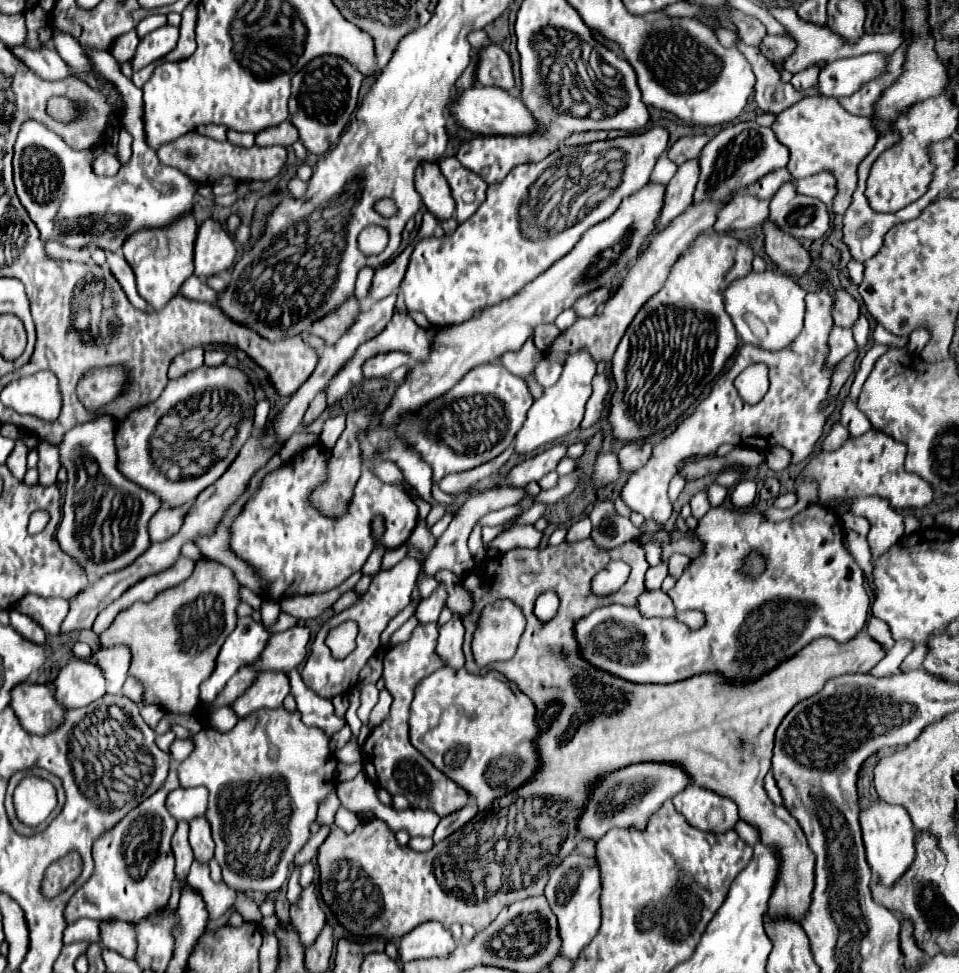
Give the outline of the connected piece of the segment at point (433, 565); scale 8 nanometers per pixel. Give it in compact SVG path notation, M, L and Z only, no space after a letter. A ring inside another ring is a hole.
M491 488L491 490L485 490L481 494L475 494L475 496L469 496L469 500L453 514L453 520L449 524L449 528L445 530L445 534L437 540L435 544L435 552L429 554L429 558L425 560L425 566L423 566L423 574L429 576L429 574L435 574L435 570L441 570L441 568L447 568L451 572L455 572L459 578L469 574L475 566L473 562L473 556L467 548L467 538L471 534L471 528L477 524L477 520L481 516L485 516L487 512L493 512L493 510L501 510L505 506L513 506L517 500L521 500L525 496L525 490L517 490L517 488L509 488L509 490L497 490L497 488Z

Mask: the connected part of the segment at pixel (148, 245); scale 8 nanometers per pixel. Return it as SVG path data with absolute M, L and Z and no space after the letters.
M193 214L179 218L169 228L159 230L141 230L127 238L123 244L125 260L131 264L137 276L139 294L151 304L153 310L163 310L165 304L179 294L181 284L193 274L193 244L195 244L197 224Z

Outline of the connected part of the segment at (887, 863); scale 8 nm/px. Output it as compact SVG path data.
M875 800L867 810L861 810L861 828L871 870L877 874L881 884L893 886L915 860L915 828L909 814L901 806L891 806L883 800Z

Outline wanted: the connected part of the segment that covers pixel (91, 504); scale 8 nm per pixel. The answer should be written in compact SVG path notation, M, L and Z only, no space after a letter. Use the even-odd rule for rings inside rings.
M99 416L69 430L59 446L61 464L67 468L69 478L57 542L67 556L81 564L89 580L117 572L141 556L151 544L147 524L163 506L157 496L121 476L113 438L115 424L111 416Z

